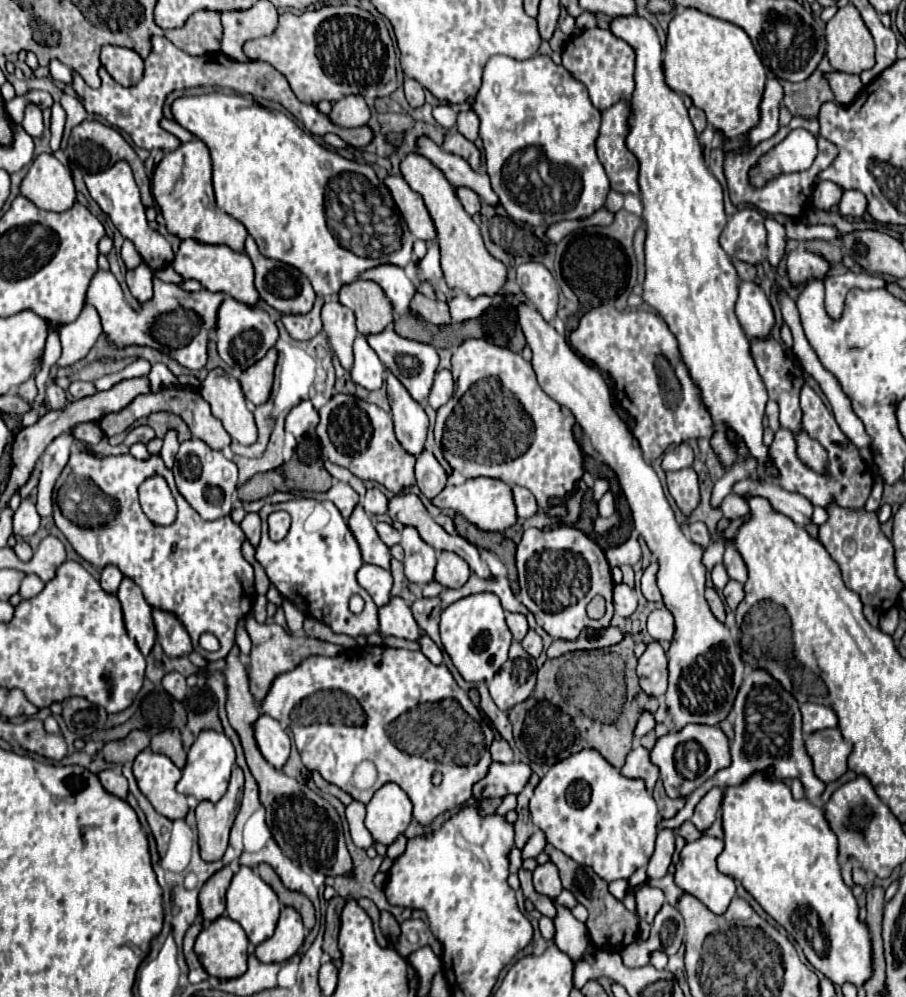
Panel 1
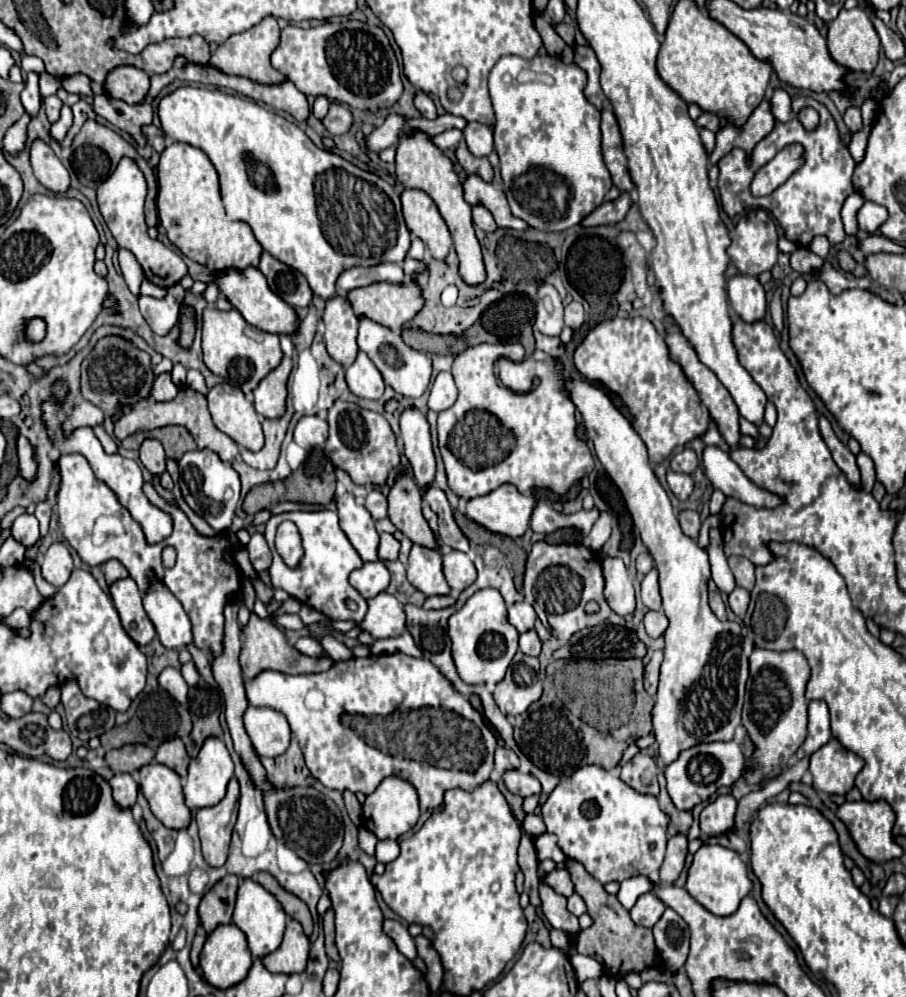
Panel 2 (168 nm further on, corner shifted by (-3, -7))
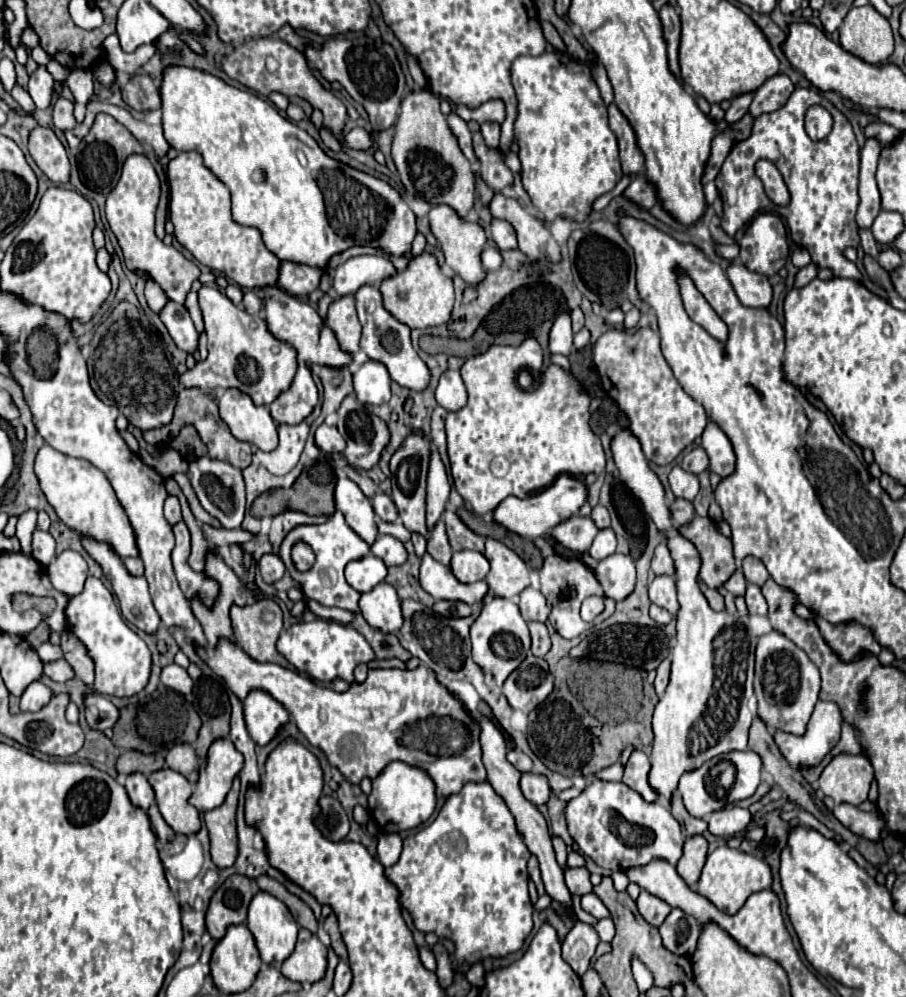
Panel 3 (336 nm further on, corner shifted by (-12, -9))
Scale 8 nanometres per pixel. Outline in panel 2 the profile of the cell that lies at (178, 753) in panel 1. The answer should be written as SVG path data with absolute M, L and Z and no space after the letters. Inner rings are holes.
M171 739L159 745L155 753L155 761L161 765L171 767L179 777L187 777L187 765L189 765L189 755L185 751L185 745L181 739Z

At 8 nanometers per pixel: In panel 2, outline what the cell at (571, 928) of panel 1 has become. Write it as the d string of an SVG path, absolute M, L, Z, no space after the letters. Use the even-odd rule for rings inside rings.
M539 875L539 897L543 901L543 915L551 923L551 927L567 931L571 937L579 933L579 921L573 913L567 911L567 897L555 893L545 881L545 875Z

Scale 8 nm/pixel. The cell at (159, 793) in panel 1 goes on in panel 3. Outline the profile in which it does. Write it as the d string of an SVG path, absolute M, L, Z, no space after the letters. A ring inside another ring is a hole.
M162 769L150 775L148 783L156 793L156 803L164 821L176 833L184 833L184 835L198 833L200 813L188 803L188 797L192 795L188 779L178 771Z

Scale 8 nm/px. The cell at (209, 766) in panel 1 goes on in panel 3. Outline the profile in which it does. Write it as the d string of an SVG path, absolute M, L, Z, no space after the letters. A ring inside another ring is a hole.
M228 737L216 739L210 745L204 765L200 767L200 779L190 797L190 803L200 813L220 807L232 787L234 777L242 769L242 763L242 753L236 751L234 743L230 743Z

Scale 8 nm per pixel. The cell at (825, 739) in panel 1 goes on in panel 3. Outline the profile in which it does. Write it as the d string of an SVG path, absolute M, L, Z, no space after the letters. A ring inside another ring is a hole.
M836 755L822 771L818 779L818 791L832 797L838 805L860 805L868 797L874 769L864 755Z

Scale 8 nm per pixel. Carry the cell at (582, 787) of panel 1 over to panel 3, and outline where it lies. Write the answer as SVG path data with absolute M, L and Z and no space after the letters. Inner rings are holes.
M594 779L576 799L566 803L564 815L578 851L606 871L628 871L630 867L644 867L654 859L666 859L670 865L676 865L682 857L684 835L670 809L660 801L646 803L626 783Z

